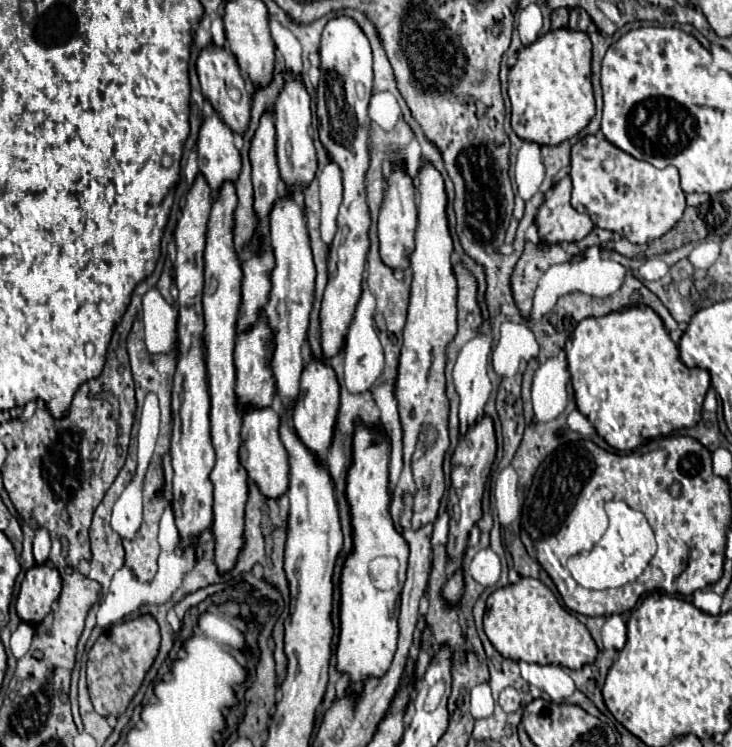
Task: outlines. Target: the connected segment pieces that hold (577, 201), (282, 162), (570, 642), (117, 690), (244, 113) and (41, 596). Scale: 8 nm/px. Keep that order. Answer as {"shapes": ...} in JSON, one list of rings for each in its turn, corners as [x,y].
{"shapes":[[[[601,134],[585,136],[571,150],[571,180],[573,196],[571,206],[577,212],[589,214],[595,226],[619,232],[633,244],[647,244],[669,232],[685,210],[685,192],[679,186],[679,172],[675,166],[663,170],[649,162],[629,156],[629,184],[613,184],[613,144]]],[[[283,70],[283,88],[275,102],[275,128],[277,128],[277,158],[281,176],[293,192],[301,190],[305,184],[309,184],[317,170],[317,158],[313,140],[309,136],[311,126],[311,96],[309,90],[299,74],[289,74],[289,70]]],[[[521,578],[517,584],[495,590],[487,598],[483,626],[493,648],[503,658],[513,658],[517,662],[525,660],[535,664],[581,668],[597,656],[597,646],[589,630],[557,602],[553,592],[543,582],[535,578]]],[[[139,616],[115,626],[105,628],[97,638],[87,658],[87,686],[93,708],[103,718],[119,718],[125,714],[129,702],[139,692],[145,674],[149,672],[159,650],[159,626],[153,616]]],[[[215,44],[209,46],[209,48],[203,48],[199,58],[197,58],[197,76],[199,76],[199,82],[201,82],[203,96],[221,114],[225,124],[235,132],[243,132],[247,128],[247,122],[249,122],[251,100],[249,100],[245,82],[239,74],[239,66],[237,66],[237,60],[233,58],[233,54],[229,54],[225,48],[215,46]]],[[[49,564],[33,566],[25,574],[19,598],[15,602],[15,610],[23,622],[37,626],[49,616],[51,606],[53,602],[57,602],[59,594],[61,594],[59,572]]]]}

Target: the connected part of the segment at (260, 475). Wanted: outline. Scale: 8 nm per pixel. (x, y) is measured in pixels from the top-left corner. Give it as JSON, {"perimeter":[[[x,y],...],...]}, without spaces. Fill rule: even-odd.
{"perimeter":[[[271,408],[251,410],[249,414],[243,416],[241,450],[239,450],[239,462],[247,470],[249,480],[253,484],[257,484],[259,492],[265,498],[273,498],[273,500],[287,494],[287,490],[289,490],[289,464],[287,464],[285,446],[281,446],[279,424],[281,424],[281,416],[277,412],[273,412]]]}

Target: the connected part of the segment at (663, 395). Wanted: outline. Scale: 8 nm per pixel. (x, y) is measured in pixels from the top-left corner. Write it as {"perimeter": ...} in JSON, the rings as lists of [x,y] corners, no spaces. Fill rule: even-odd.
{"perimeter":[[[633,306],[601,318],[581,320],[567,338],[565,354],[579,412],[589,418],[597,434],[615,450],[631,452],[649,440],[691,428],[701,420],[703,398],[709,390],[709,372],[687,368],[679,360],[677,344],[669,338],[661,318],[649,306]]]}

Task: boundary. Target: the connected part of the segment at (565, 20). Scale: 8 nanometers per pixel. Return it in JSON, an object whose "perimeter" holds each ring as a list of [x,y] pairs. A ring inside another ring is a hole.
{"perimeter":[[[559,8],[551,14],[551,28],[553,30],[559,30],[559,28],[565,28],[569,24],[569,10],[567,8]]]}

